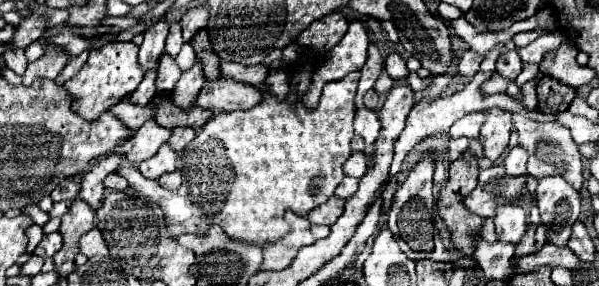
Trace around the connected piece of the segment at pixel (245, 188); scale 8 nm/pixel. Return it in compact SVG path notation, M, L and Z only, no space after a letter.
M321 58L312 64L294 64L290 72L290 90L296 90L296 104L288 102L288 96L280 100L276 94L270 94L268 88L262 90L262 102L246 112L220 112L198 130L196 138L186 146L184 158L194 158L194 164L200 164L200 188L196 180L196 170L184 176L182 186L176 192L164 192L160 186L146 180L142 172L134 166L118 166L120 172L132 188L136 188L142 196L150 198L158 204L164 212L166 232L170 238L178 238L182 232L202 232L208 224L220 224L230 238L250 242L250 244L264 244L274 242L286 234L284 226L284 210L290 208L296 214L308 214L316 206L324 204L338 184L344 178L344 162L352 154L350 140L354 136L352 120L356 114L356 88L360 80L360 71L350 72L340 80L326 82L320 102L316 108L306 108L302 98L312 84L314 68L321 62Z

